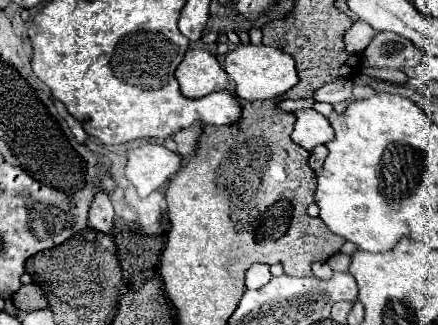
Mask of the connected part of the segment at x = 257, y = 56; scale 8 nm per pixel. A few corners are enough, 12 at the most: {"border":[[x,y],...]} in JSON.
{"border":[[238,44],[224,70],[244,100],[276,98],[296,82],[280,48]]}

